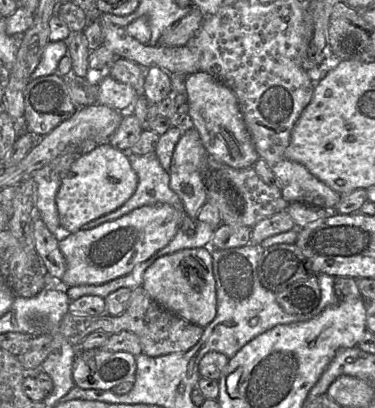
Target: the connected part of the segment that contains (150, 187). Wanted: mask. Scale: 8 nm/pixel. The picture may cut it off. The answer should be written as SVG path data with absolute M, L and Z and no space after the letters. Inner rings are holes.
M156 152L149 153L146 155L137 155L137 154L130 153L128 154L128 158L132 169L135 171L138 177L138 184L134 194L121 207L106 215L99 217L98 219L90 221L89 223L83 225L80 230L89 230L95 228L105 222L118 219L130 213L132 210L142 206L151 206L156 204L169 204L174 208L176 208L177 210L183 211L179 229L182 231L186 231L187 235L189 236L194 236L196 230L194 223L196 223L198 220L197 219L194 220L190 218L185 213L179 196L170 187L170 175L167 171L164 170L164 168L160 164Z

